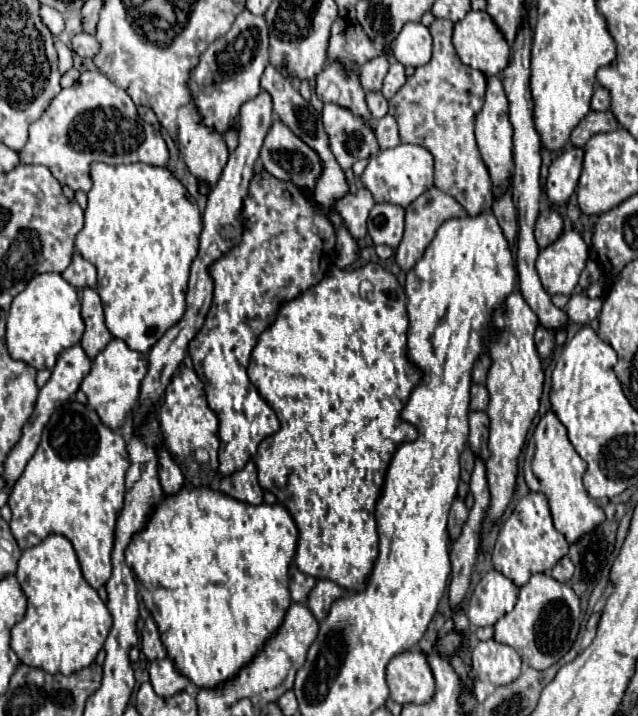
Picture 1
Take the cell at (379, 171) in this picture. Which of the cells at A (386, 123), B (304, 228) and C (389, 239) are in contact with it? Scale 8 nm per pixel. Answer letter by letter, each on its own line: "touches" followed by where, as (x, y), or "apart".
A: touches (390, 147)
B: touches (371, 193)
C: touches (392, 203)

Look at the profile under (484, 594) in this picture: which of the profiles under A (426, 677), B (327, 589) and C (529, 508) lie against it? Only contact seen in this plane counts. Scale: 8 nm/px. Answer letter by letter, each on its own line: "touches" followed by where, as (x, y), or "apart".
A: apart
B: apart
C: touches (506, 577)

